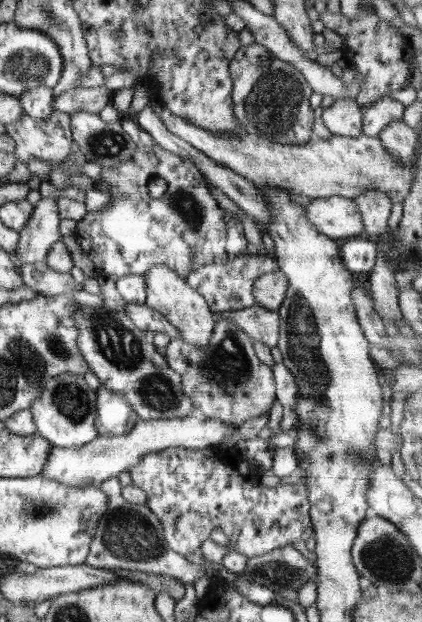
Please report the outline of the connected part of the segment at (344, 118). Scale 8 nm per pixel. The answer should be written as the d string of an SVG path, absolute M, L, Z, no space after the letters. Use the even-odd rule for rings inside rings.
M339 98L325 108L322 118L333 136L357 137L362 134L360 103L355 98Z

